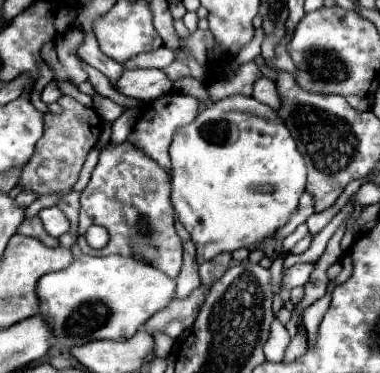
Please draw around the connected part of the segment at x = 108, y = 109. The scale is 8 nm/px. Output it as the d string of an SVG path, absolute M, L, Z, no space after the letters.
M99 94L93 96L93 101L99 109L100 116L107 122L114 122L126 110L123 106Z

